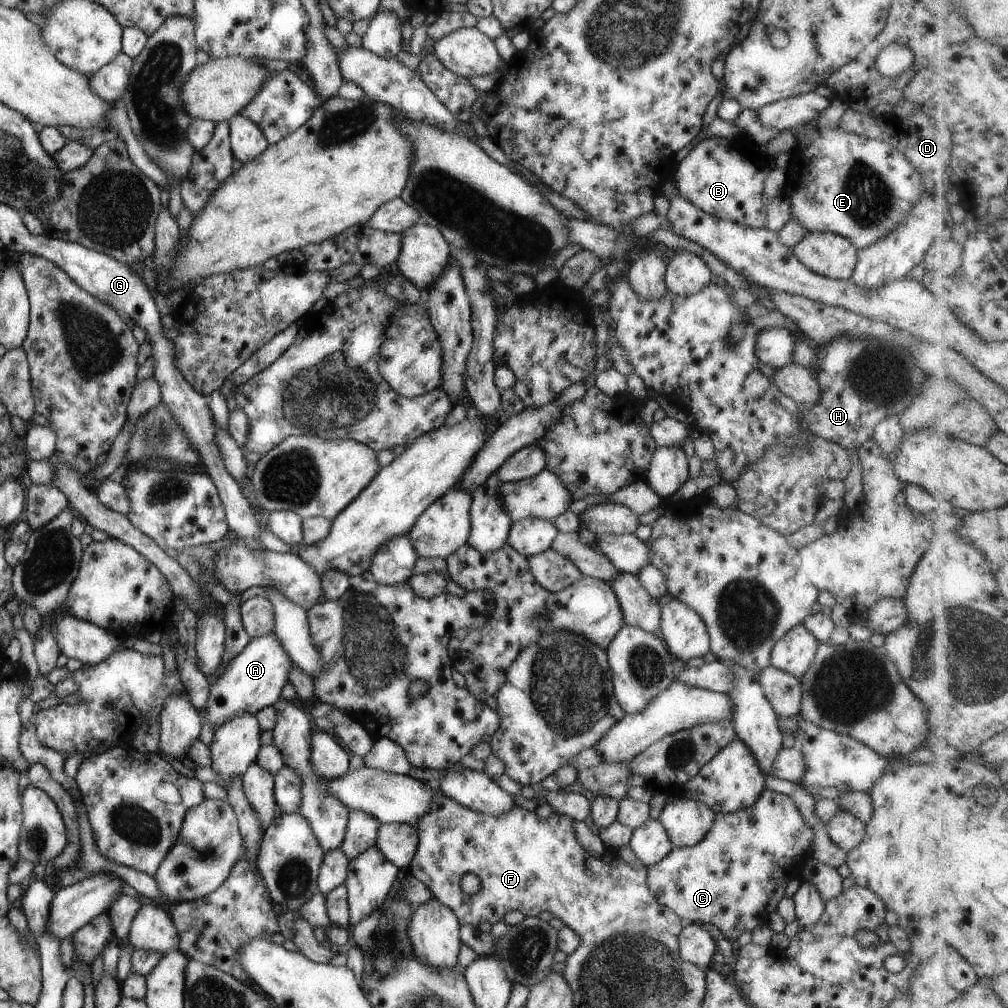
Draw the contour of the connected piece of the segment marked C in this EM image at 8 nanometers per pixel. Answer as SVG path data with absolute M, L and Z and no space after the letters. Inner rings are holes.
M763 789L763 792L759 795L759 798L755 800L755 804L743 808L743 810L737 810L737 812L718 812L714 813L709 830L704 834L704 837L690 847L673 847L659 862L656 862L653 866L646 868L646 881L651 894L655 896L655 900L663 906L666 906L669 910L672 910L681 920L687 920L689 923L701 922L701 924L711 924L715 926L725 939L730 942L734 941L742 932L749 932L753 930L755 926L759 926L762 922L765 923L767 916L771 912L775 911L777 904L781 897L783 897L783 888L789 880L795 878L799 879L797 872L802 866L804 859L809 856L809 846L811 846L811 836L813 836L813 828L807 823L803 822L799 810L795 807L795 804L789 799L789 796L785 796L781 793L777 793L768 789Z

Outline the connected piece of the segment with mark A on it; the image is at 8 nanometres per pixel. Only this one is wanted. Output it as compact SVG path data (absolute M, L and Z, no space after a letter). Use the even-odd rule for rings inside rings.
M273 631L251 638L247 646L227 662L219 678L209 684L207 700L203 704L203 718L216 729L231 718L243 714L255 715L267 705L272 705L280 698L281 688L289 680L287 674L291 664Z

